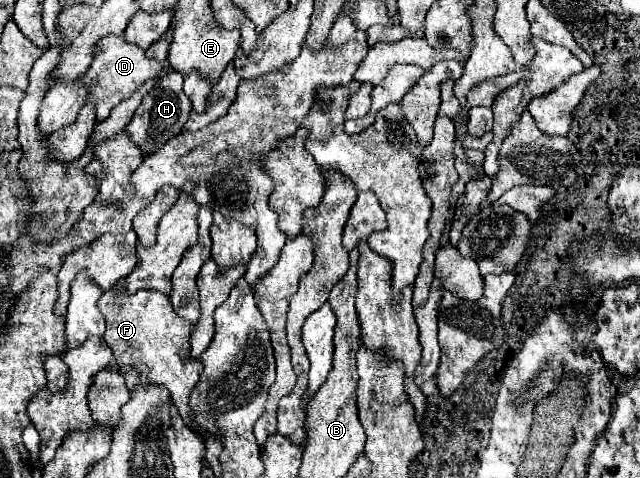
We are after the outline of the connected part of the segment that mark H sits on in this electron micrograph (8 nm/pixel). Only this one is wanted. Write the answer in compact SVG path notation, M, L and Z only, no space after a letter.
M172 71L164 79L160 79L156 83L156 87L146 95L142 105L136 109L136 115L132 117L132 121L128 123L128 127L126 127L128 135L130 135L130 139L134 139L134 143L140 147L140 151L144 155L148 155L150 151L156 151L156 147L162 147L168 139L174 139L182 131L184 123L188 121L192 103L188 99L188 95L182 91L182 81L184 81L184 77L176 71Z

